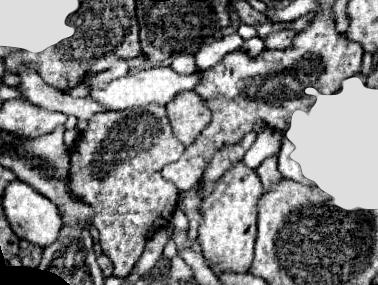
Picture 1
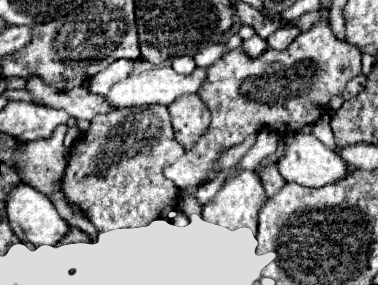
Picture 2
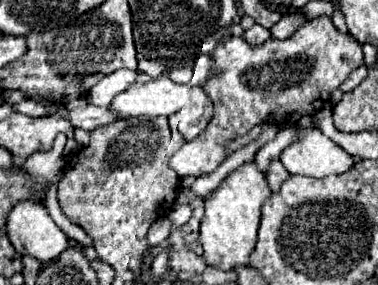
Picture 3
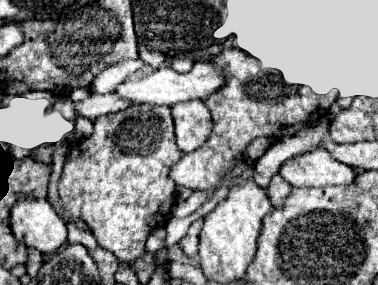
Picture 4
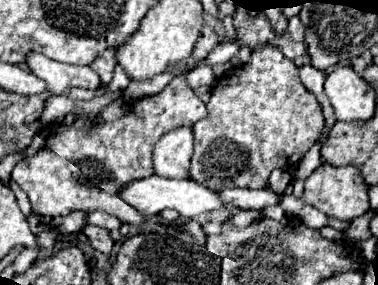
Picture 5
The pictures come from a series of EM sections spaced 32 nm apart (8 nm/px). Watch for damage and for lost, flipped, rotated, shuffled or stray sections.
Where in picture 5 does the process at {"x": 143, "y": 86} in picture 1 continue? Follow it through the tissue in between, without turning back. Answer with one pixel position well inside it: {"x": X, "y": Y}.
{"x": 148, "y": 195}

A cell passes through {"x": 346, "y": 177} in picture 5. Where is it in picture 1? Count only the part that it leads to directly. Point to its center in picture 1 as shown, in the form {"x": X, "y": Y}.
{"x": 23, "y": 118}

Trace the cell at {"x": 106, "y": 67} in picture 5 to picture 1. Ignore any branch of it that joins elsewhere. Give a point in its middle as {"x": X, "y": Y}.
{"x": 268, "y": 172}

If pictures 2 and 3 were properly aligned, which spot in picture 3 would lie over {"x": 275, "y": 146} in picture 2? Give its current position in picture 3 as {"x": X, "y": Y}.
{"x": 277, "y": 135}

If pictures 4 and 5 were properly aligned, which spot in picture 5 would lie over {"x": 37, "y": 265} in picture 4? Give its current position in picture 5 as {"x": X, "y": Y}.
{"x": 360, "y": 61}

